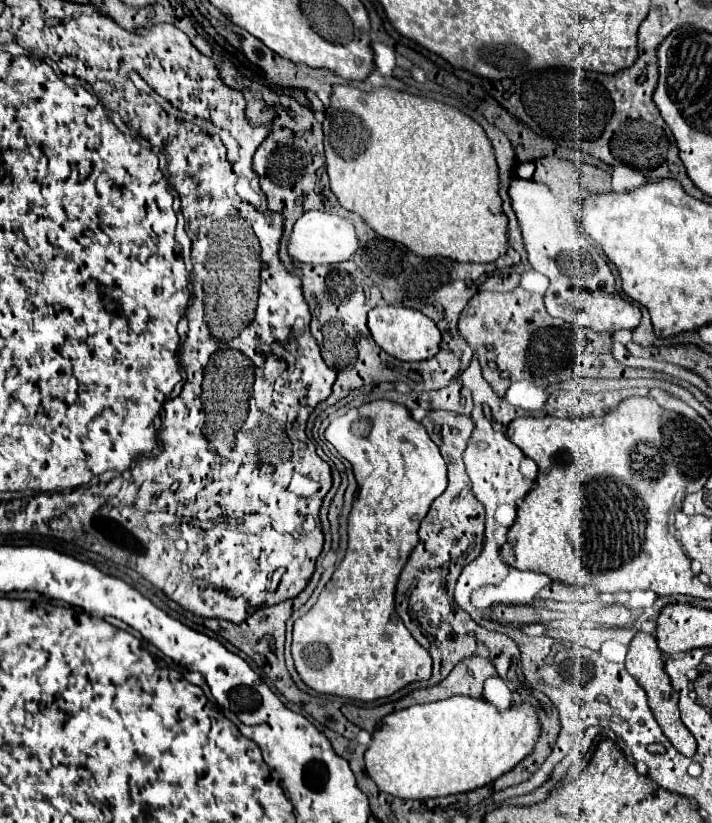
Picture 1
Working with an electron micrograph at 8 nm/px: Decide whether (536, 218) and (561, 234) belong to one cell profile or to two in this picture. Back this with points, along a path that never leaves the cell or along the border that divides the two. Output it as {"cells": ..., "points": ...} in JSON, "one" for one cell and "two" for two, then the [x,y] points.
{"cells":"one","points":[[548,226]]}

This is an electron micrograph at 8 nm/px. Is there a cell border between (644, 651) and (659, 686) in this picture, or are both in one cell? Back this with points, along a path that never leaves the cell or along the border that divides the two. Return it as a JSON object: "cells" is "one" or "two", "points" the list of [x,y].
{"cells":"one","points":[[662,685]]}

